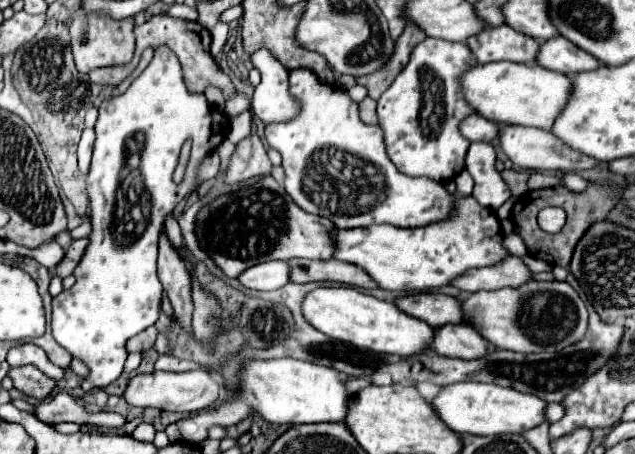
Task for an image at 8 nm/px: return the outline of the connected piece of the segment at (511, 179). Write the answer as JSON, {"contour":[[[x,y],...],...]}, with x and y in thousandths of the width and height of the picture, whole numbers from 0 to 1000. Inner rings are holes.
{"contour":[[[795,372],[789,381],[792,399],[802,407],[805,416],[805,434],[820,434],[830,421],[830,394],[839,385],[843,377],[808,377],[808,372]]]}

